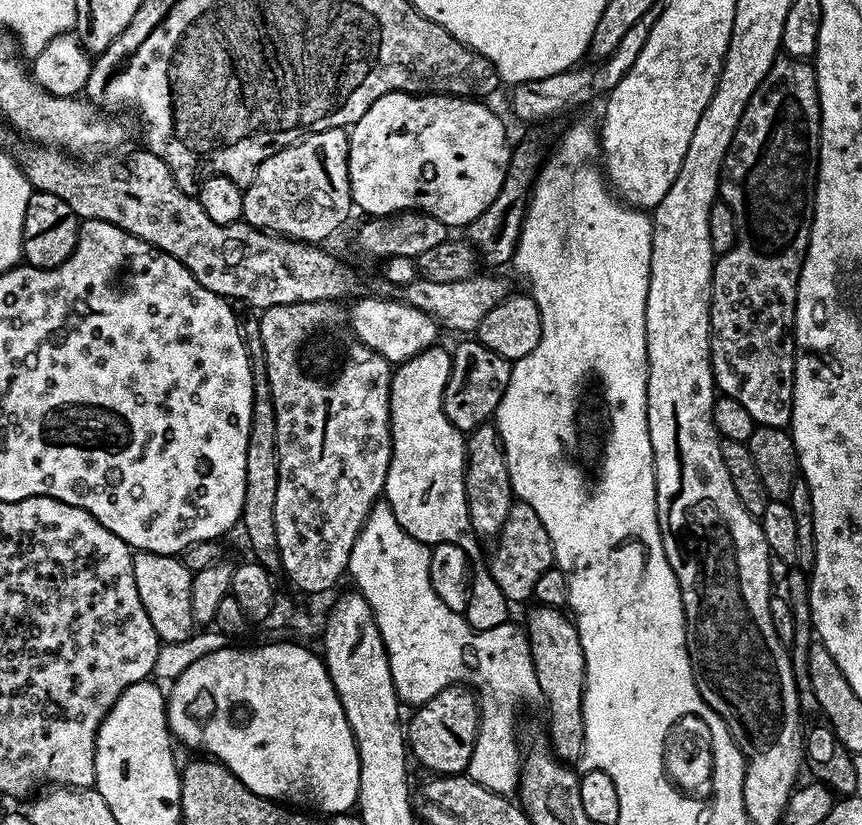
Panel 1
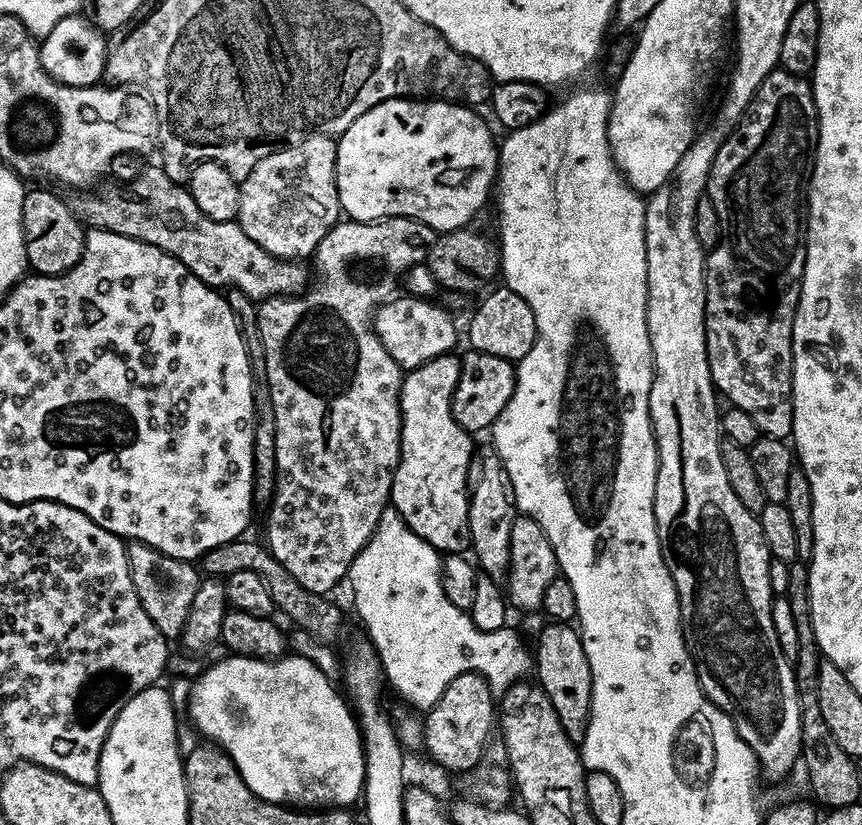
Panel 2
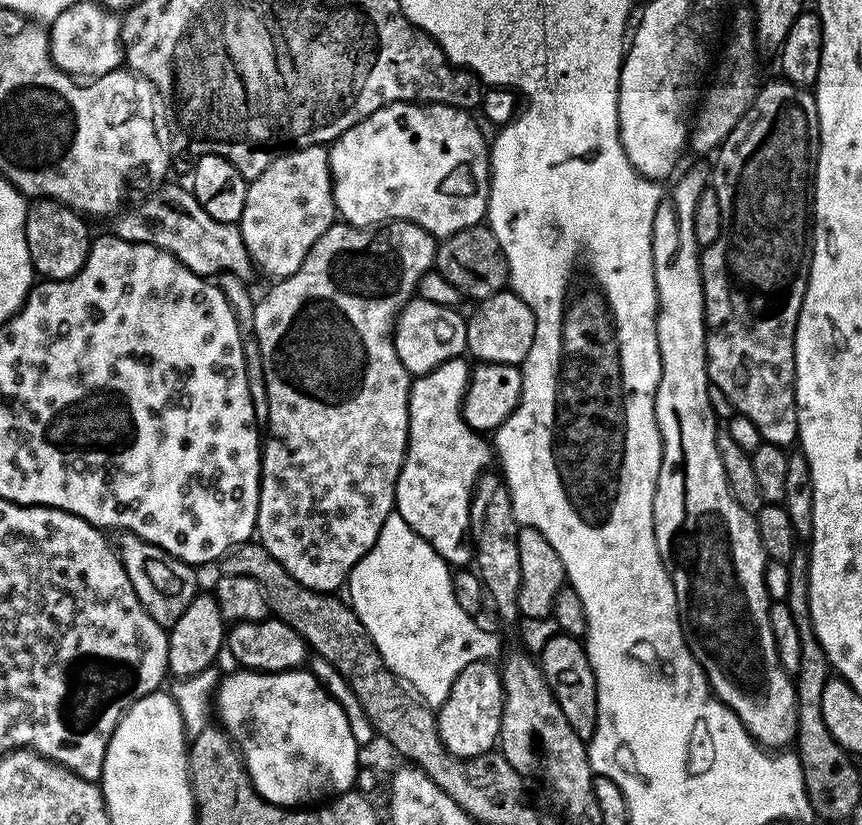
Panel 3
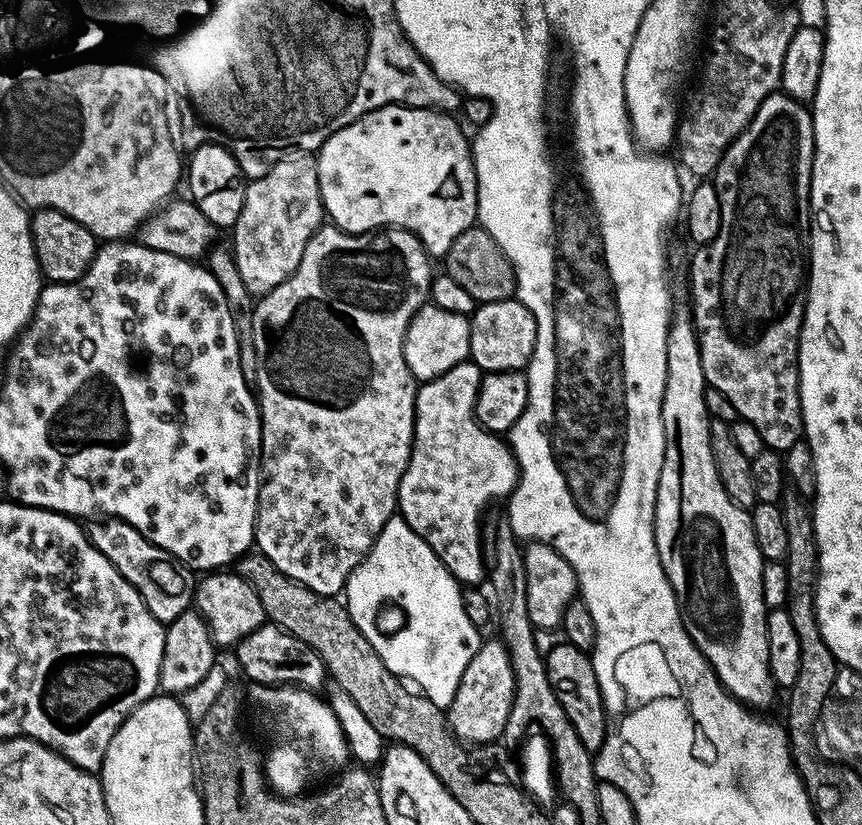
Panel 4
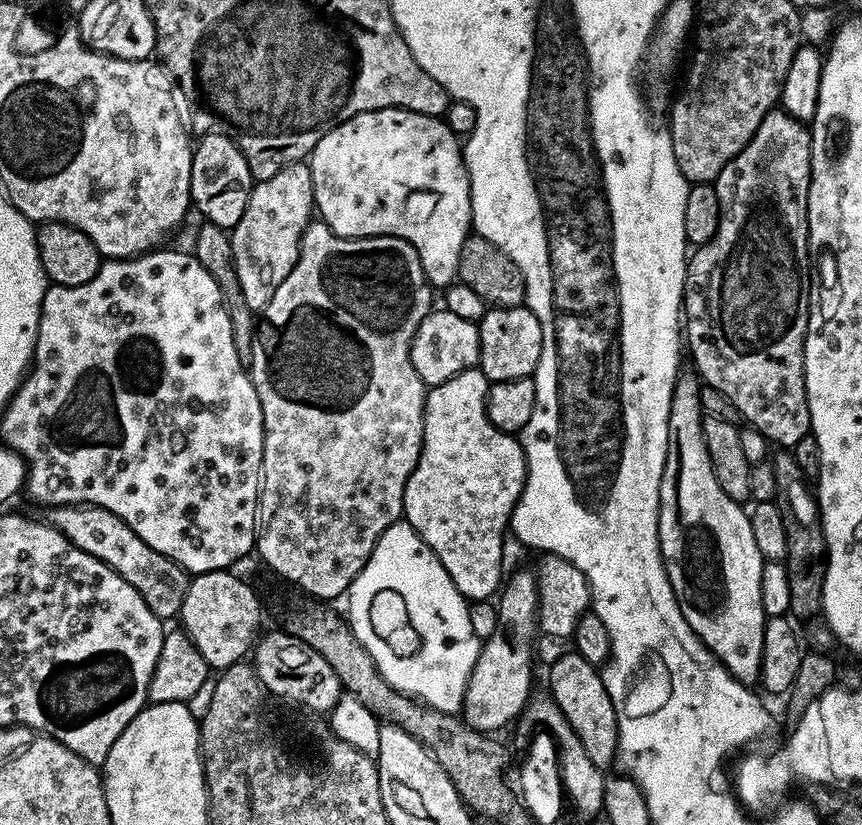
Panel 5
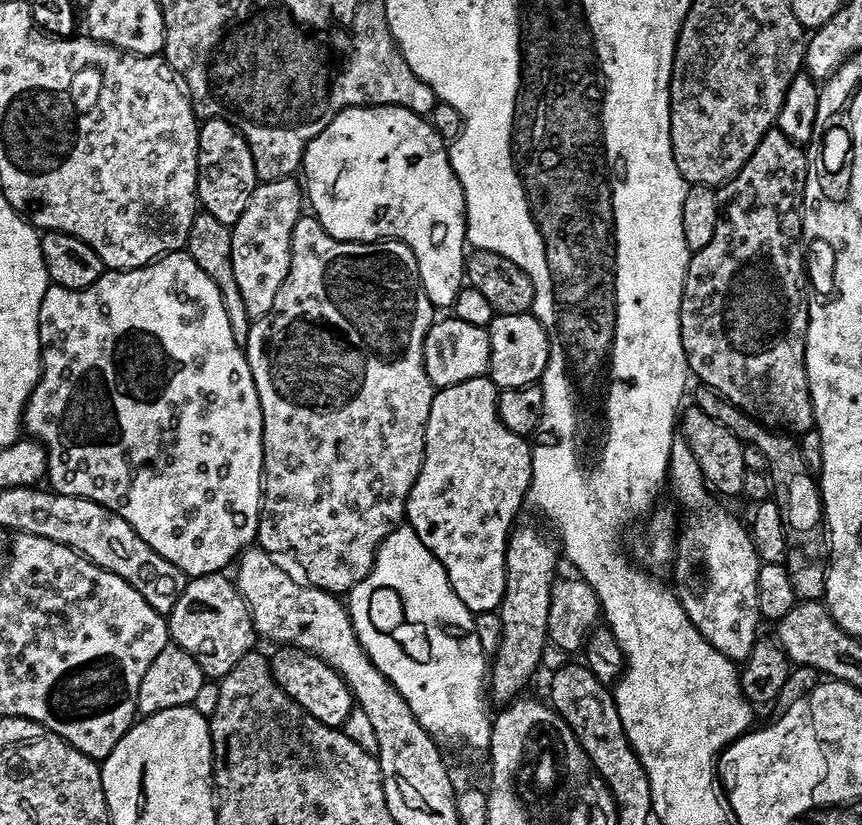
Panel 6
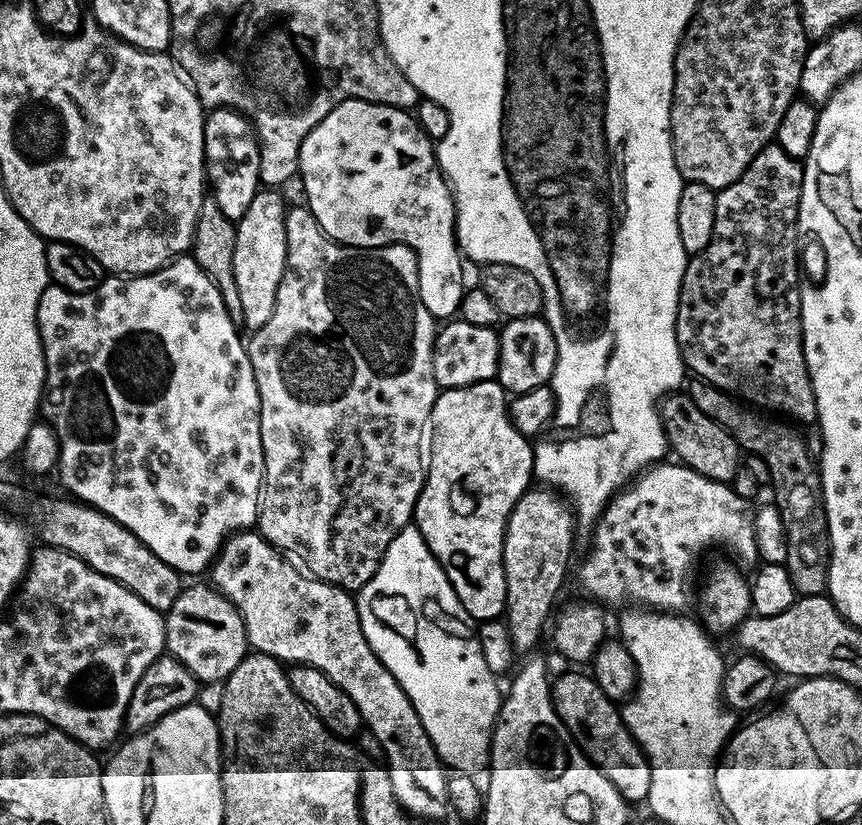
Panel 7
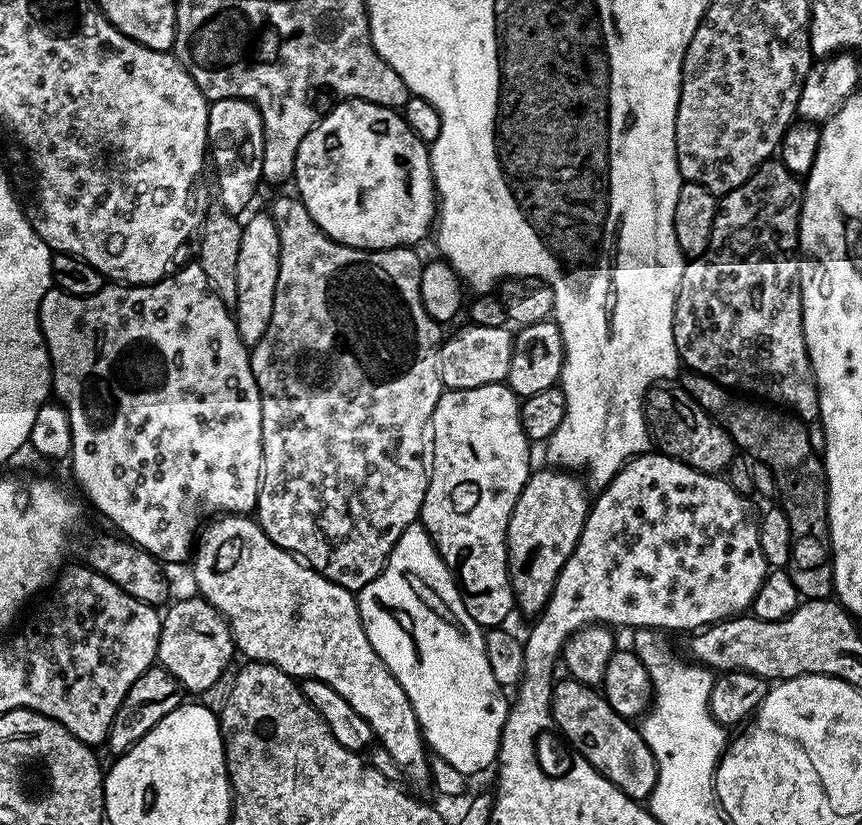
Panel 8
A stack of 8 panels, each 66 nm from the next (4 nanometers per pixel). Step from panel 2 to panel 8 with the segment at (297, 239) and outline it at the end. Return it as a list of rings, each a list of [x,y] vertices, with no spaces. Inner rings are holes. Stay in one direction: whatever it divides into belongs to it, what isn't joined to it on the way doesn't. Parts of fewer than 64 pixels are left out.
[[[267,211],[257,216],[249,215],[242,224],[242,246],[238,250],[238,298],[234,309],[234,319],[238,334],[245,345],[255,346],[266,334],[270,318],[274,314],[274,290],[278,286],[278,230]]]

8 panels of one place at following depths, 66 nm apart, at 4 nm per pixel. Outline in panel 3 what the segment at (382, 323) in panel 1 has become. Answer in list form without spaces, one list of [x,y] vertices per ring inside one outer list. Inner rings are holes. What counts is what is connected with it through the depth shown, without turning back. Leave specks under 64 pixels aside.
[[[419,298],[408,301],[408,305],[396,315],[392,330],[392,345],[398,350],[398,358],[402,358],[402,366],[406,366],[409,376],[415,378],[442,366],[442,362],[464,356],[466,342],[467,319],[459,316],[456,308],[437,306],[434,302],[426,302]]]

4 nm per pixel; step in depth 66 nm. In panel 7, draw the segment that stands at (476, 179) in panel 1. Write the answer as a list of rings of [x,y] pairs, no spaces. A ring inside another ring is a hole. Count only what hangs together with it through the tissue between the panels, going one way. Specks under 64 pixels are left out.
[[[344,100],[338,106],[334,106],[334,110],[330,110],[330,114],[326,114],[326,118],[322,118],[322,122],[318,122],[318,126],[314,126],[314,130],[310,130],[310,134],[306,134],[302,142],[298,180],[304,183],[304,196],[308,199],[305,200],[306,207],[312,211],[318,226],[322,226],[322,230],[331,240],[348,244],[352,248],[381,248],[387,244],[404,244],[416,253],[416,260],[420,264],[420,297],[437,313],[457,311],[460,299],[464,297],[466,291],[466,283],[464,284],[465,261],[462,259],[460,245],[456,242],[456,203],[448,181],[445,180],[443,172],[440,171],[440,164],[436,160],[434,141],[424,133],[411,111],[365,100]]]

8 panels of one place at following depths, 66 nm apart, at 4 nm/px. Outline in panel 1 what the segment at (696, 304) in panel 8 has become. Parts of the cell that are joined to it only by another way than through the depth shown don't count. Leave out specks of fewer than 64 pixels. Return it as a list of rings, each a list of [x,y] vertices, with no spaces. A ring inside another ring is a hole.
[[[778,58],[770,66],[766,78],[754,90],[742,118],[738,122],[738,130],[730,142],[730,150],[720,168],[718,196],[736,220],[738,229],[736,246],[728,252],[717,255],[712,266],[712,305],[710,306],[710,350],[712,351],[712,378],[721,393],[734,402],[738,402],[750,413],[750,418],[757,425],[765,424],[775,428],[788,428],[792,422],[792,395],[796,381],[796,295],[800,271],[804,265],[804,254],[808,250],[808,239],[812,229],[812,206],[816,202],[816,168],[820,164],[820,91],[816,85],[816,69],[808,60],[795,58]]]

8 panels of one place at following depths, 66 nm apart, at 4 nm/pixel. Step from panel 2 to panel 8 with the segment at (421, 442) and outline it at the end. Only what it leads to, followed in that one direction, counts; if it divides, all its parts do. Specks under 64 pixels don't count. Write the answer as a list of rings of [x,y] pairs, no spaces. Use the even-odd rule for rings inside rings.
[[[504,382],[483,384],[466,390],[458,390],[457,388],[444,390],[441,391],[438,398],[438,406],[434,406],[434,414],[430,425],[430,475],[428,477],[426,498],[420,507],[418,520],[419,523],[424,525],[432,541],[435,542],[436,550],[444,559],[445,566],[452,571],[453,577],[458,581],[460,597],[463,598],[466,606],[466,614],[470,614],[470,618],[474,618],[474,622],[485,630],[501,627],[505,623],[504,619],[511,612],[514,612],[514,597],[510,586],[510,578],[508,577],[508,523],[510,522],[510,514],[514,510],[514,506],[518,502],[530,475],[530,467],[528,468],[530,441],[527,434],[522,430],[522,422],[520,421],[521,403],[521,397],[517,396]]]

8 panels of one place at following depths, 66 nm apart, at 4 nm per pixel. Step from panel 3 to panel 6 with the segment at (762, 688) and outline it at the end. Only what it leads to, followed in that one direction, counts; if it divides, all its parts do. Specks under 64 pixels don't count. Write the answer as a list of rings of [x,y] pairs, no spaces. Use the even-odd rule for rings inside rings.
[[[683,438],[673,439],[670,450],[670,462],[668,463],[667,483],[672,483],[672,490],[679,502],[689,509],[690,519],[686,524],[681,523],[678,535],[674,540],[674,569],[676,568],[675,591],[682,610],[686,610],[686,618],[718,650],[733,662],[743,662],[748,659],[750,650],[756,645],[762,617],[758,610],[758,570],[760,559],[754,550],[754,542],[747,527],[739,520],[731,516],[724,508],[710,502],[712,498],[710,489],[704,483],[704,475],[698,466],[698,458],[694,458],[694,452]]]

